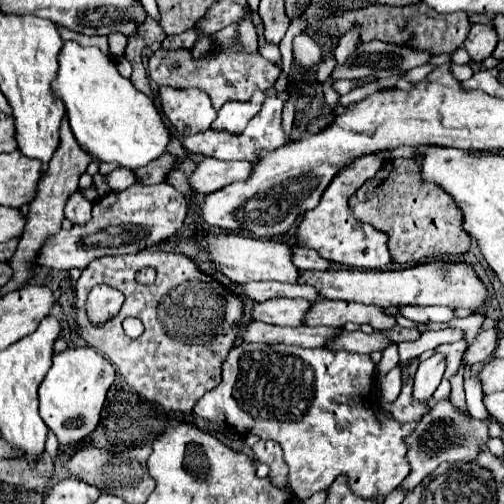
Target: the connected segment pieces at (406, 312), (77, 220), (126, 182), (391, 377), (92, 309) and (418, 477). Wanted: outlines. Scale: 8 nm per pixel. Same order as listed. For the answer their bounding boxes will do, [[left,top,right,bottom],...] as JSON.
[[398,305,454,323],[64,191,92,225],[106,169,136,191],[380,367,400,403],[86,285,124,325],[402,401,488,491]]

